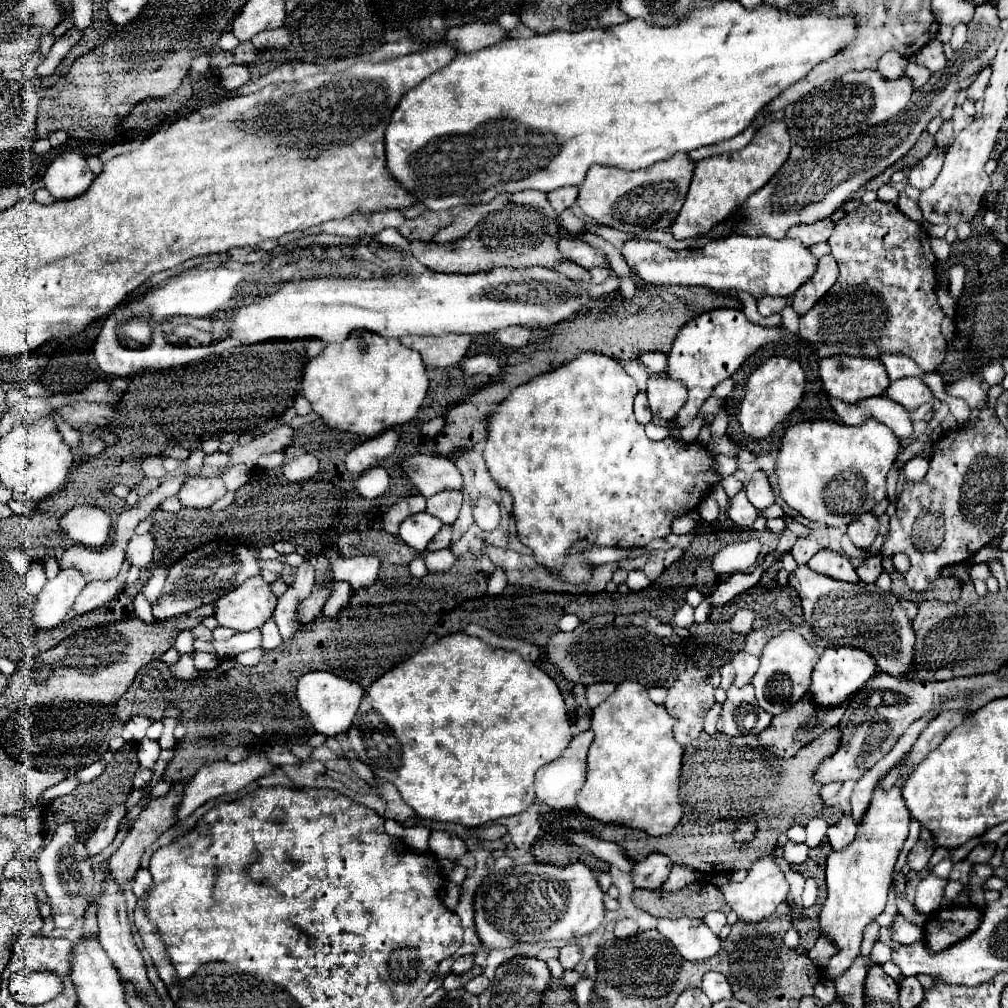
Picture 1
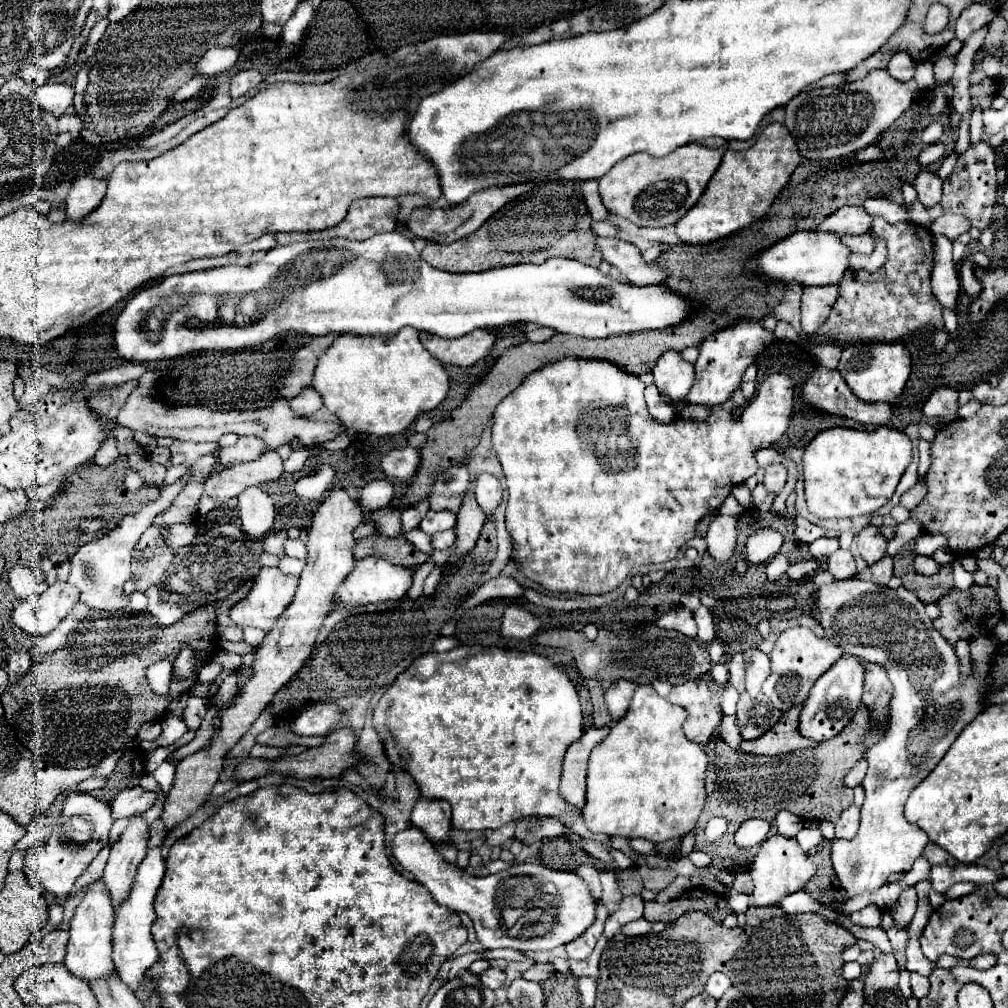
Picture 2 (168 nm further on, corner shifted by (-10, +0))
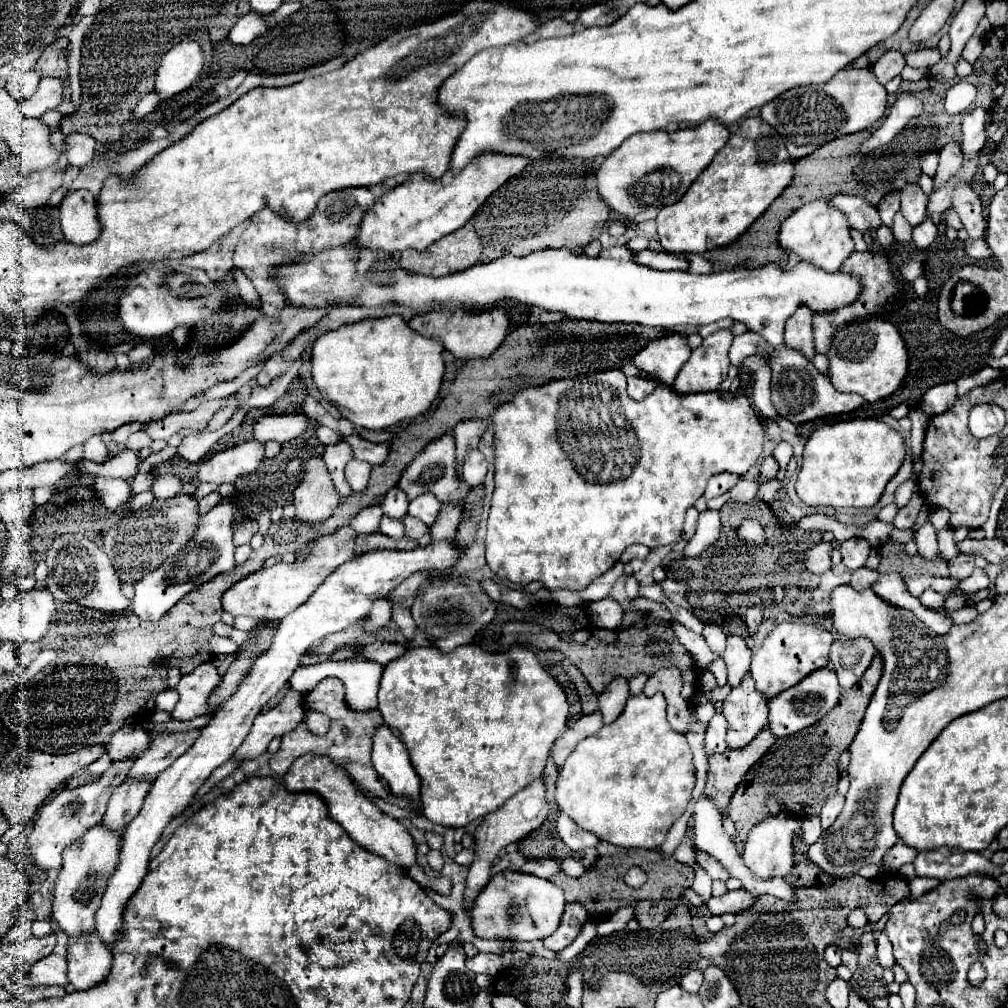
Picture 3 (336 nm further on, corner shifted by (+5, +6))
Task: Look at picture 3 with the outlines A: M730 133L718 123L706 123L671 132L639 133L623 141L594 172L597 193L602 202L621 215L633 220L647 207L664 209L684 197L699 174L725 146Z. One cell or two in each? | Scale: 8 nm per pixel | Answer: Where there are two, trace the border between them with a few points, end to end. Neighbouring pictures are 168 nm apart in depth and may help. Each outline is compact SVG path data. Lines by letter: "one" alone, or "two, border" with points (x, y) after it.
A: one

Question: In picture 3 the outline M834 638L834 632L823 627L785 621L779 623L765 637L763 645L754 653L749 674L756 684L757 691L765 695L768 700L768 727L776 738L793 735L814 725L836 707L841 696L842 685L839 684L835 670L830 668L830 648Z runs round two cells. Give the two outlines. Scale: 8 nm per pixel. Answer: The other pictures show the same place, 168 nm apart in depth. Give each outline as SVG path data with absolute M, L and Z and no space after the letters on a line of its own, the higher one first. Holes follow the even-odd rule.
M779 623L764 639L763 645L754 653L749 674L756 684L759 693L772 700L780 693L797 685L799 681L809 676L816 669L830 666L830 648L835 634L833 631L801 625L801 623Z
M830 666L816 669L815 672L809 673L808 677L799 681L794 687L786 689L785 692L780 693L780 696L768 700L768 727L776 738L782 738L814 725L836 707L841 696L841 690L842 685L839 684L835 670Z

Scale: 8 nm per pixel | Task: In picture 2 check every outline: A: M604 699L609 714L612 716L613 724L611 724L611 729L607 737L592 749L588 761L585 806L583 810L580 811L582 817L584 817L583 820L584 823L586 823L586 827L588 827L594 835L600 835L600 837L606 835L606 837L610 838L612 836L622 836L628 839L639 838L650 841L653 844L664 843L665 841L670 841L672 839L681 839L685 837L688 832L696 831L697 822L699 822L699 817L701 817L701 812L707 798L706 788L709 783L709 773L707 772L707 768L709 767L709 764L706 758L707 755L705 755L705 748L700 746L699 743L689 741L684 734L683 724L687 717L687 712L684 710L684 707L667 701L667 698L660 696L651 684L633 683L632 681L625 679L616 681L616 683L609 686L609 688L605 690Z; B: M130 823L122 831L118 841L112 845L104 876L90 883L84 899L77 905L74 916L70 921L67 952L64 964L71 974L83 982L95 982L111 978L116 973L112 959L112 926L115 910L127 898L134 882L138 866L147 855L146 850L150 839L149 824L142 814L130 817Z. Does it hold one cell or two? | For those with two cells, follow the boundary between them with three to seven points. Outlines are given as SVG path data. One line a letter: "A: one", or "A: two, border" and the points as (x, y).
A: two, border (639, 684), (633, 692), (626, 713), (613, 722)
B: two, border (103, 877), (111, 898), (111, 904), (116, 908)

